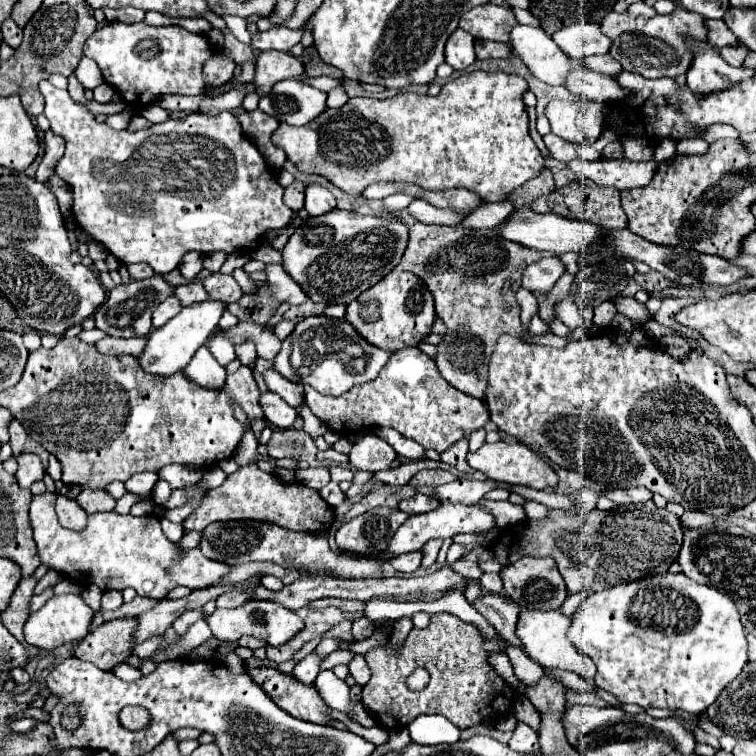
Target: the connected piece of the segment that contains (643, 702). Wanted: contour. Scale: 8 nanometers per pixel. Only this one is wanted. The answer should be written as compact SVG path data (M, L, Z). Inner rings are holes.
M663 573L663 575L655 575L655 577L645 577L643 581L633 581L633 583L623 583L623 585L615 585L607 591L599 591L599 593L593 593L589 595L583 605L577 609L577 613L573 615L573 623L571 623L571 629L569 629L569 635L571 635L571 641L573 645L589 655L595 665L597 665L597 675L595 675L595 685L611 695L615 695L621 703L635 703L643 709L649 709L649 707L659 707L659 709L683 709L687 713L693 713L693 715L701 715L713 701L715 697L725 689L727 683L731 683L739 671L743 669L743 665L747 663L747 639L745 639L745 629L741 625L741 619L739 619L739 611L735 607L735 603L731 601L731 597L707 587L707 585L699 585L695 581L691 581L687 575L683 573Z

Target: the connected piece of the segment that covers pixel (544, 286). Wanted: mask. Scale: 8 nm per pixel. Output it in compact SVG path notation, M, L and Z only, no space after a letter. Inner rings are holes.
M557 257L541 259L531 265L527 265L523 273L523 287L529 291L549 293L549 289L555 285L555 281L565 273L563 263Z

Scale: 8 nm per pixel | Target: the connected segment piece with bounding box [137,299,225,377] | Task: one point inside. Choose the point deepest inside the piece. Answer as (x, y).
(168, 349)

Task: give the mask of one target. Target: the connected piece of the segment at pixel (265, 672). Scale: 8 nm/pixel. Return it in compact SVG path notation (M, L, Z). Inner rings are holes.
M269 667L249 669L247 675L271 697L271 701L275 701L275 705L285 709L289 715L319 725L335 723L329 715L325 715L327 705L313 685L303 685L295 681L295 677Z

